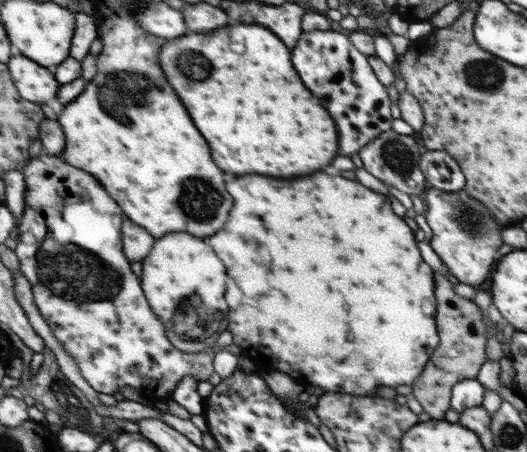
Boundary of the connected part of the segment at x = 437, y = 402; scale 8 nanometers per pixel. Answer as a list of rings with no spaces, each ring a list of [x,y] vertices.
[[[434,273],[438,281],[438,353],[430,358],[430,365],[425,365],[426,373],[413,382],[412,395],[421,405],[424,413],[432,420],[442,420],[444,412],[452,399],[452,389],[457,381],[474,379],[484,363],[484,341],[486,329],[482,323],[482,311],[468,299],[452,291],[452,283],[440,273]]]

